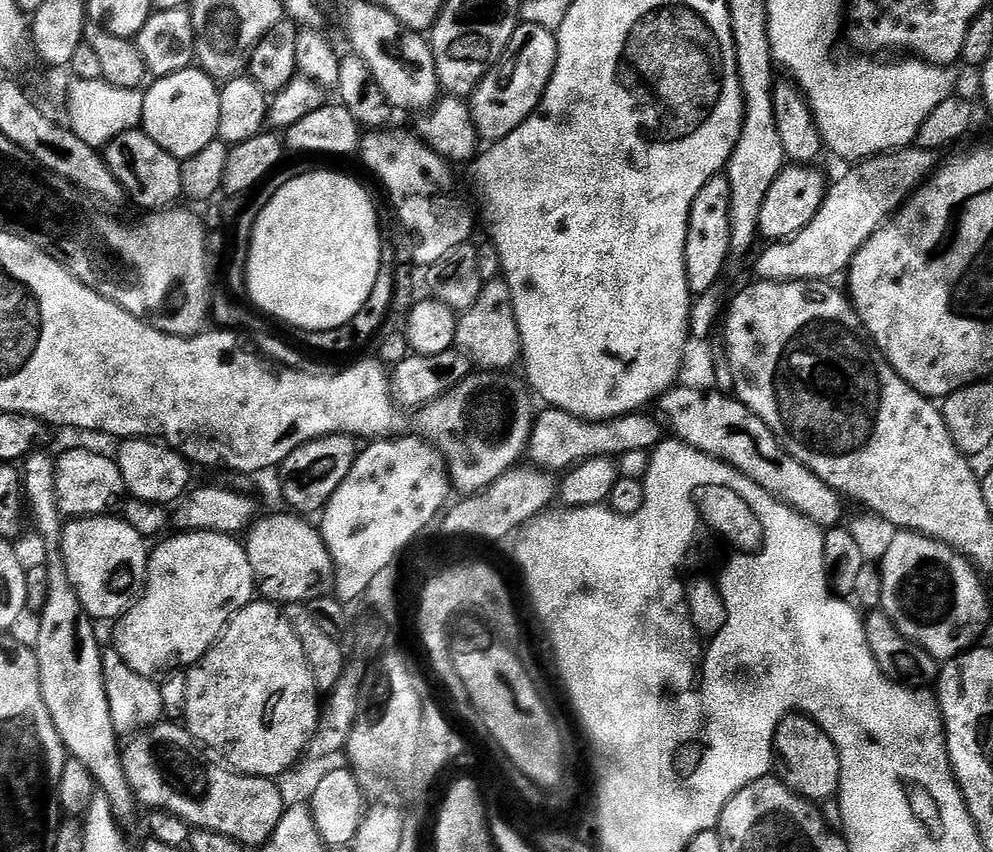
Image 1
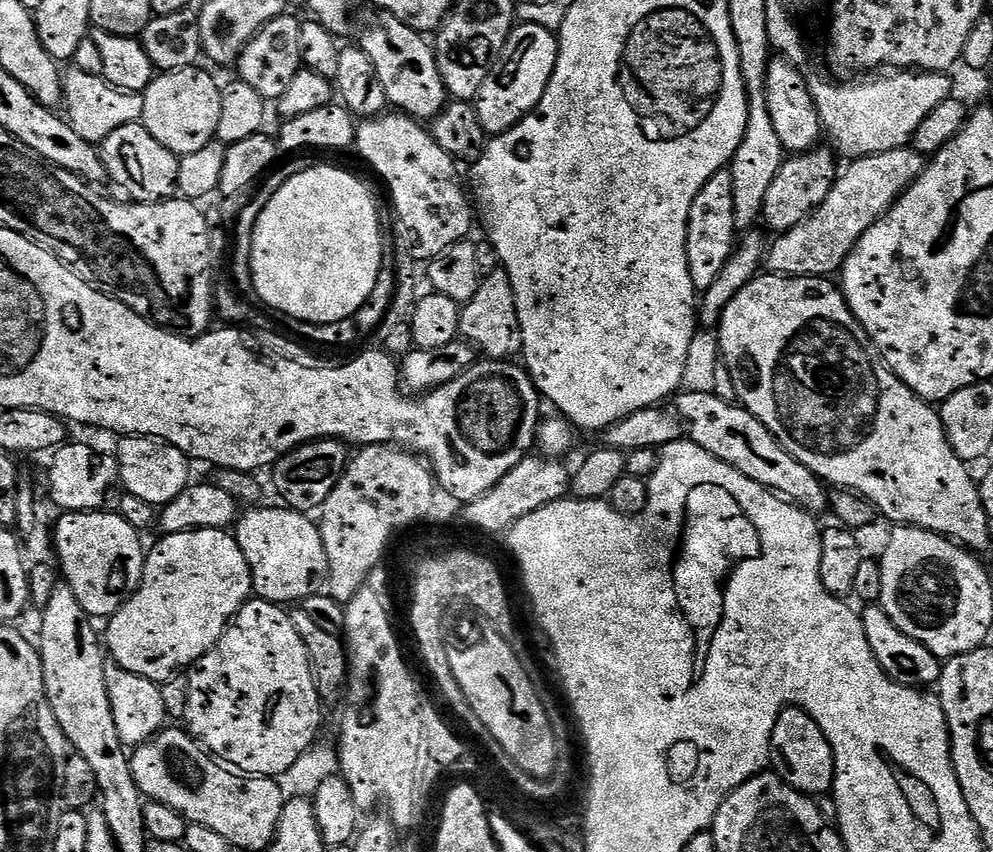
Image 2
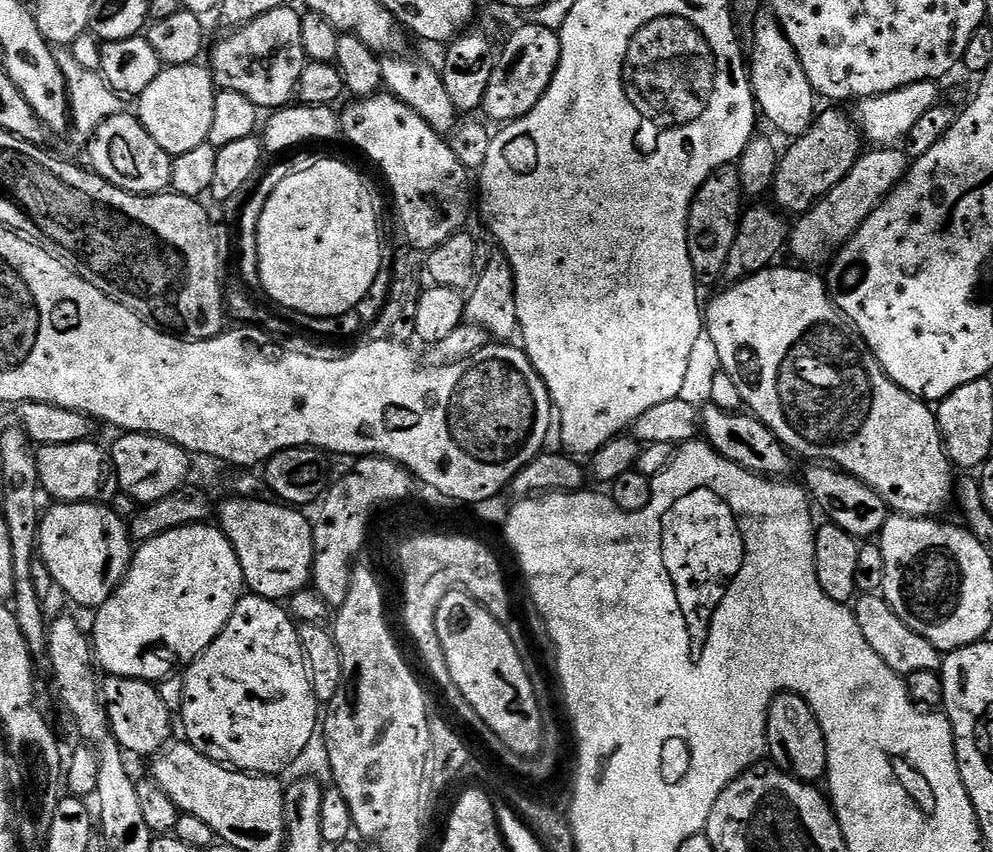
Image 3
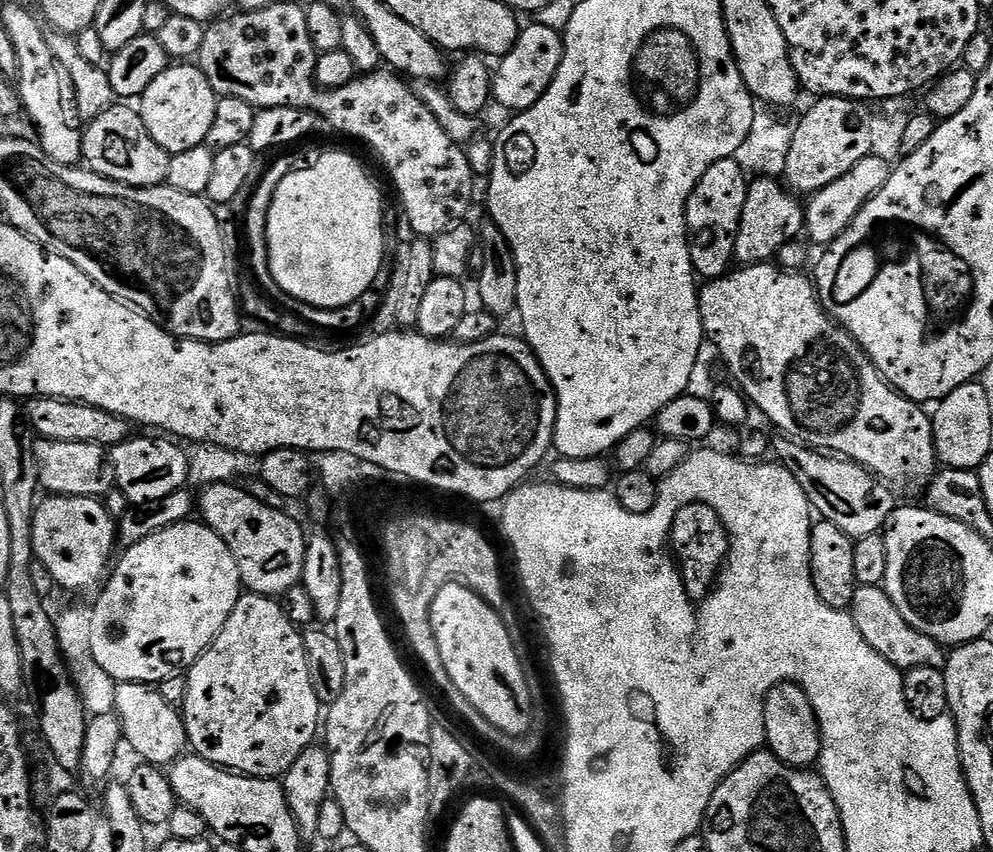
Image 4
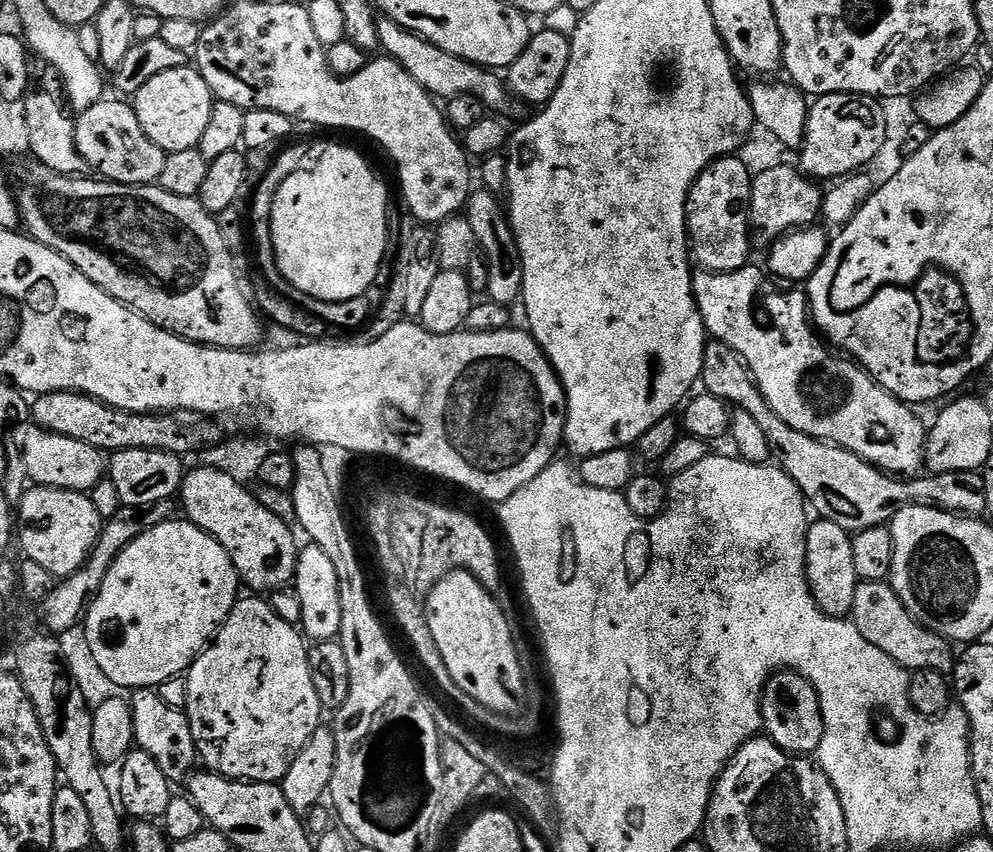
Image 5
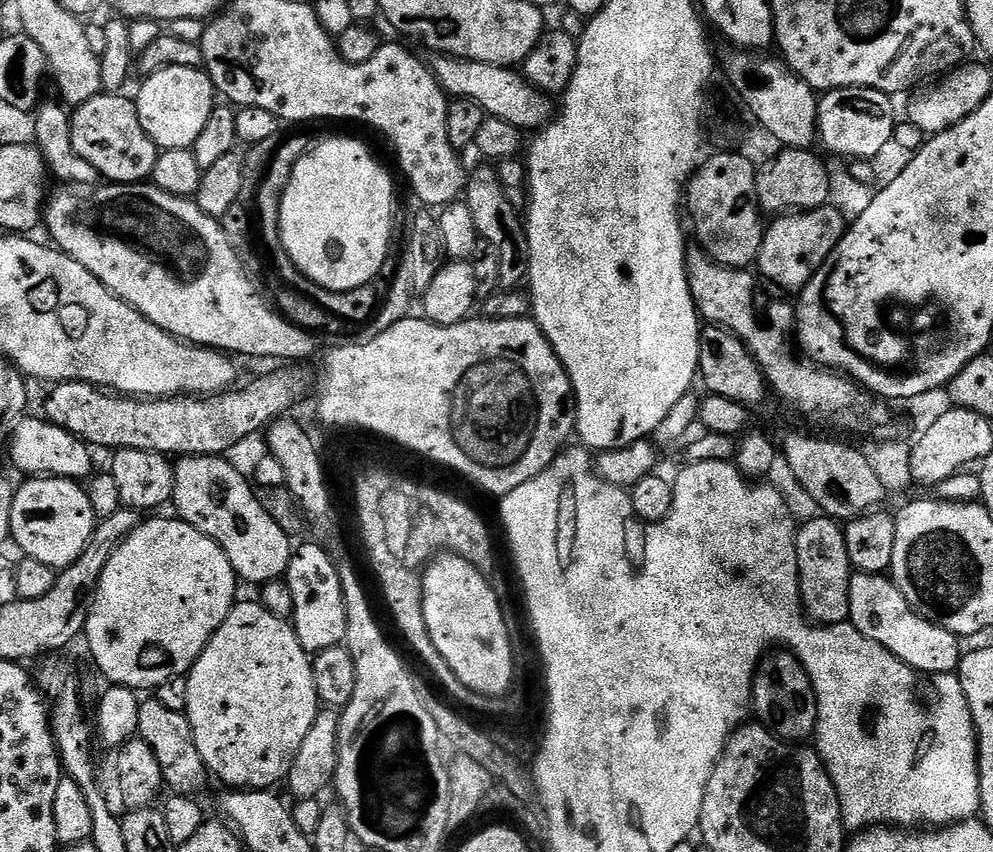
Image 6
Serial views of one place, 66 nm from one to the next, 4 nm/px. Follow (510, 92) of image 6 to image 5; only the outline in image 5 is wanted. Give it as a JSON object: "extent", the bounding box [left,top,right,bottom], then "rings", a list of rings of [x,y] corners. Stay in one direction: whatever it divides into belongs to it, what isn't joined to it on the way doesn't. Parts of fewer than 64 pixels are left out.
{"extent":[377,18,510,114],"rings":[[[387,18],[377,19],[378,38],[383,55],[397,60],[404,70],[418,82],[437,101],[447,102],[456,96],[472,96],[484,105],[485,109],[494,111],[496,114],[504,114],[508,108],[508,96],[510,89],[503,79],[500,80],[495,71],[482,68],[478,64],[471,64],[469,60],[458,58],[454,54],[446,54],[438,46],[430,41],[423,40],[418,34],[408,32],[402,26],[398,26]]]}

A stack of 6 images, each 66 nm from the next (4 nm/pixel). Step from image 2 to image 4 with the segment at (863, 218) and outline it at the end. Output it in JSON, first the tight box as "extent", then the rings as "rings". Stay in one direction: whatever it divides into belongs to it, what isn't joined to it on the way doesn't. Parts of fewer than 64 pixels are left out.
{"extent":[806,154,892,246],"rings":[[[873,154],[862,158],[862,162],[858,162],[850,174],[842,174],[838,182],[830,182],[830,186],[822,191],[811,193],[809,200],[812,201],[806,204],[806,236],[819,246],[832,244],[854,222],[862,206],[866,206],[866,202],[870,202],[870,198],[874,198],[882,186],[886,186],[892,170],[891,163],[887,164],[879,154]]]}

